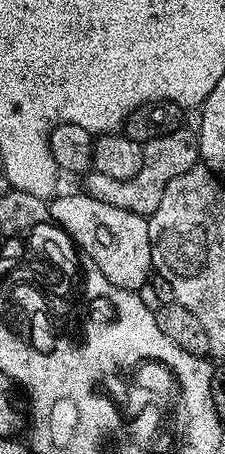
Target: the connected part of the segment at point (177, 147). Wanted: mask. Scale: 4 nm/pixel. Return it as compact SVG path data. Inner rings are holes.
M181 127L172 133L164 133L161 137L143 142L143 146L144 162L142 169L132 179L110 179L110 175L89 171L82 177L82 181L84 181L83 193L90 199L98 199L98 203L110 203L110 207L122 207L122 211L130 211L145 219L151 217L154 211L158 211L158 203L162 203L162 194L165 193L166 187L170 187L170 179L178 179L178 175L190 171L200 161L200 139L193 130L191 133L187 127Z

